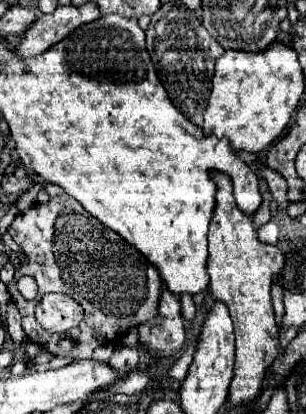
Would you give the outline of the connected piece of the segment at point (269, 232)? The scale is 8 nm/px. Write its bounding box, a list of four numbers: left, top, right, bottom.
[258,221,278,245]

